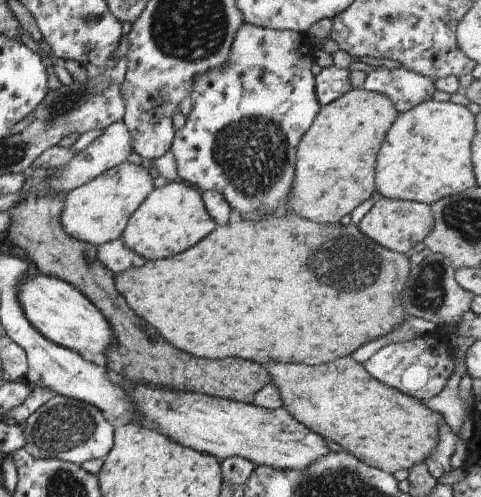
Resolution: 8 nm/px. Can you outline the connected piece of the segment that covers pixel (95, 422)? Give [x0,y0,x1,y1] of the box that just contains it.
[23,395,114,466]

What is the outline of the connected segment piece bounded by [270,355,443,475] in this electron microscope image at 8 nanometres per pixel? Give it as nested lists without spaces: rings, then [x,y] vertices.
[[[351,355],[339,358],[330,364],[321,364],[320,366],[302,366],[302,364],[272,364],[270,366],[270,385],[276,386],[278,392],[280,392],[280,398],[282,398],[282,407],[284,407],[290,414],[304,423],[308,430],[319,434],[321,437],[328,440],[333,440],[336,444],[342,446],[343,450],[350,452],[352,456],[356,456],[358,460],[364,461],[366,464],[373,466],[374,468],[380,468],[390,474],[394,474],[397,469],[410,470],[412,466],[425,462],[435,451],[439,442],[439,425],[443,422],[442,414],[433,412],[424,405],[423,401],[415,399],[400,392],[398,389],[392,388],[380,380],[372,378],[372,375],[366,371],[364,364],[358,362],[352,358]]]

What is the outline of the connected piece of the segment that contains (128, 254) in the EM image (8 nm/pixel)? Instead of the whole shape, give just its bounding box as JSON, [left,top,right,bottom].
[98,237,147,275]

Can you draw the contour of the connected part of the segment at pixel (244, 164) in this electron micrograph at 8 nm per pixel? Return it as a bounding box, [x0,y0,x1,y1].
[169,23,322,221]

